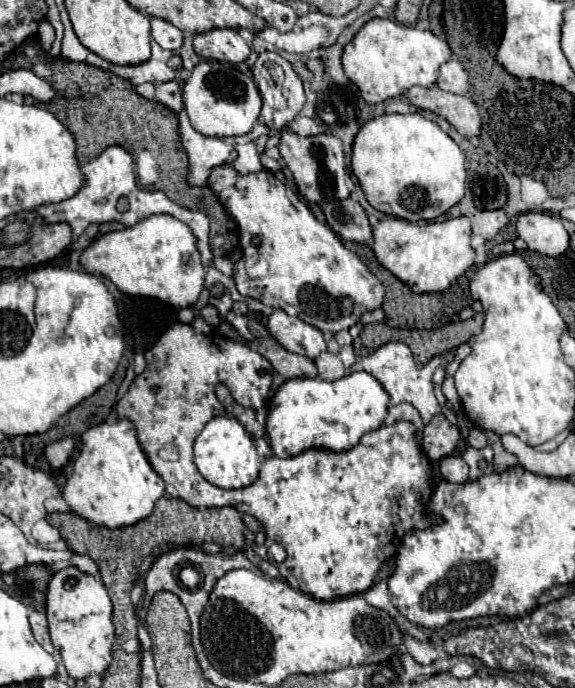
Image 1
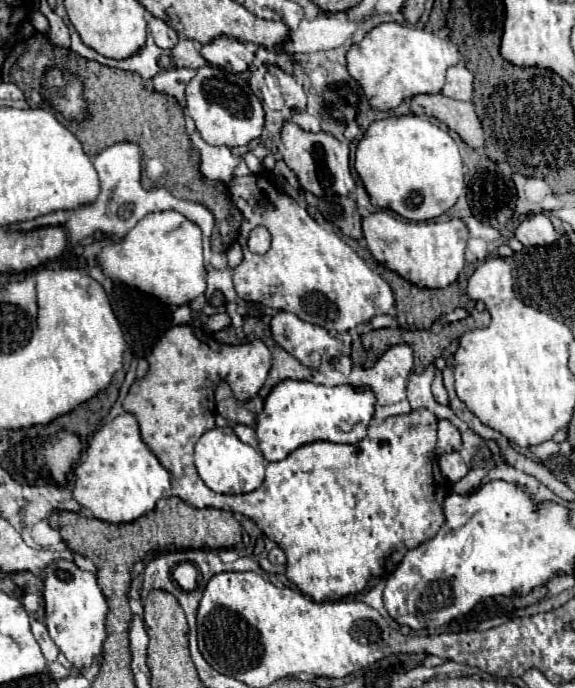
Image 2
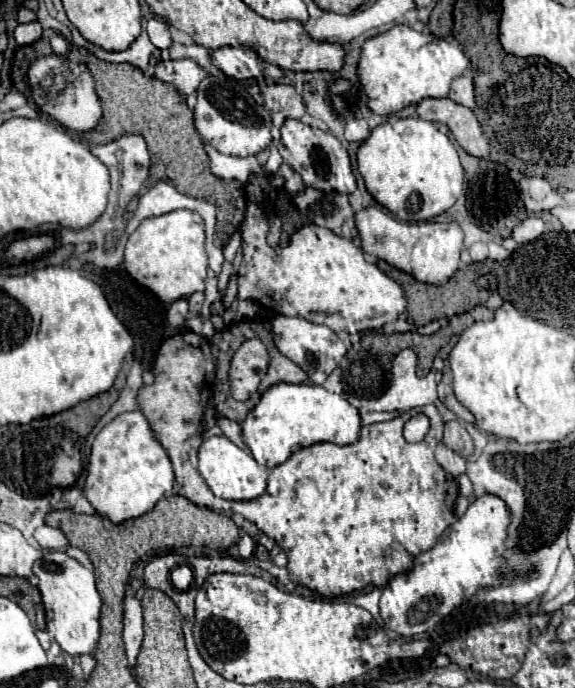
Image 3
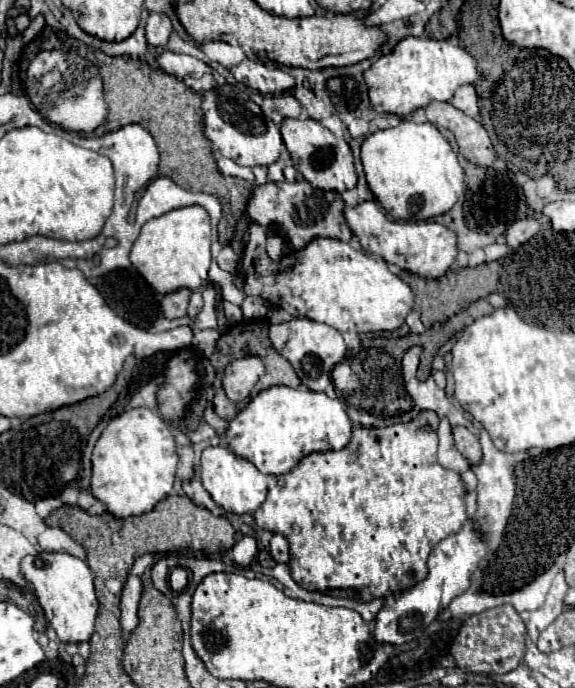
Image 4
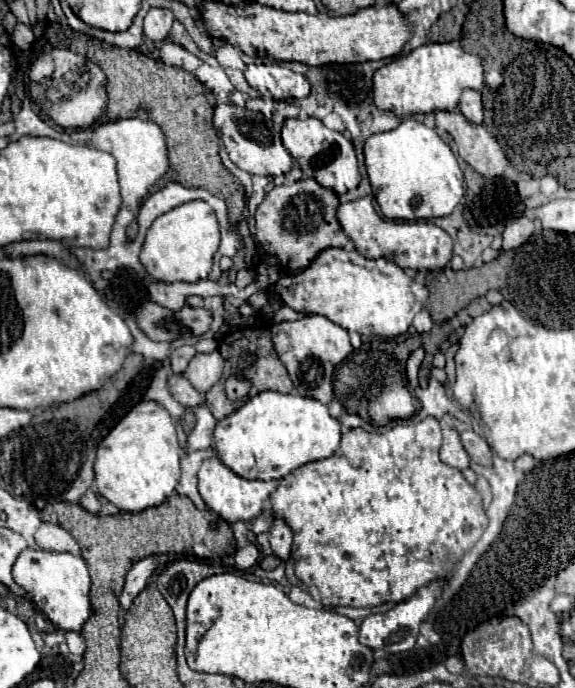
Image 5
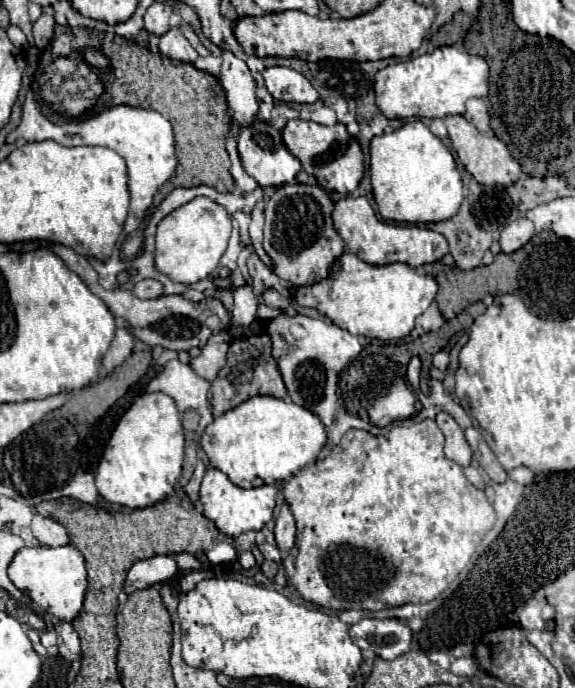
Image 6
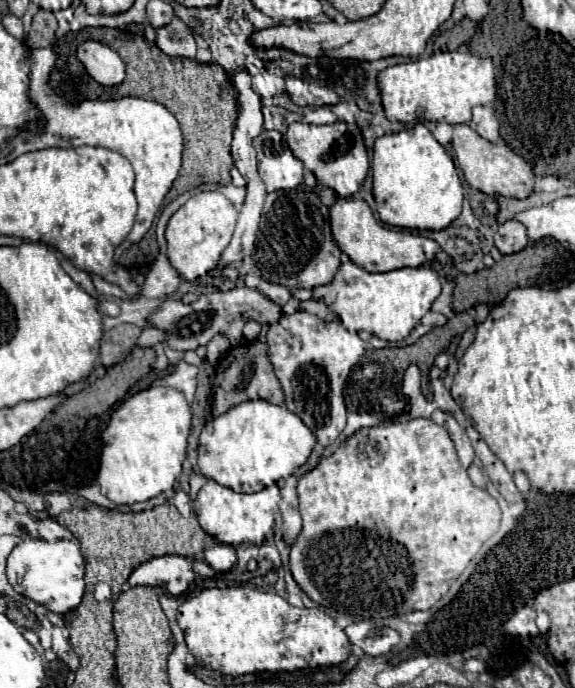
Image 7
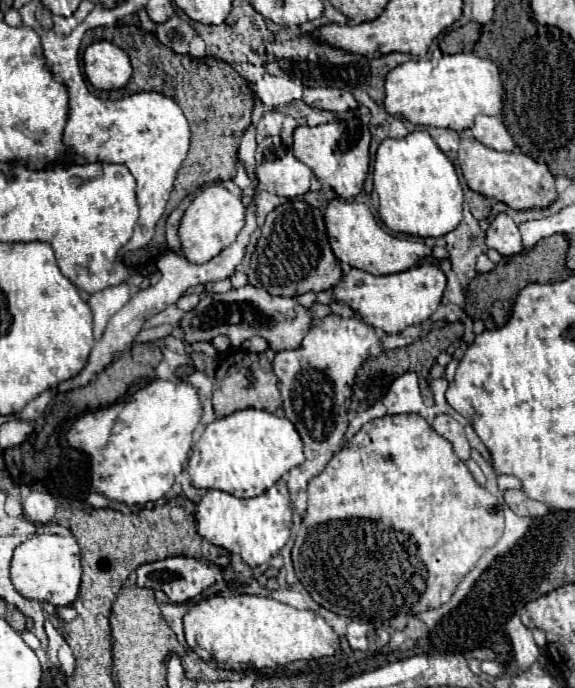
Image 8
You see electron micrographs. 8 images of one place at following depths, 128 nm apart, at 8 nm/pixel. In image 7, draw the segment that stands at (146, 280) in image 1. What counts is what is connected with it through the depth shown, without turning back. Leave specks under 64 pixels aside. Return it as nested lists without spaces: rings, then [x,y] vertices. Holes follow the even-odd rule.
[[[200,192],[192,196],[166,224],[166,254],[172,268],[186,282],[198,280],[216,268],[220,252],[230,244],[238,220],[234,204],[220,192]]]

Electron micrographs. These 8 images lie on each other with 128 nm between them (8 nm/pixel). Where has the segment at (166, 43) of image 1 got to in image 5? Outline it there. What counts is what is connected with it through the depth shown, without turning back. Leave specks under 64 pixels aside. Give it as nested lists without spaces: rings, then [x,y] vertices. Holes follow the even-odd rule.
[[[150,8],[150,12],[144,18],[144,34],[152,42],[162,42],[168,38],[172,22],[174,22],[174,14],[170,10]]]

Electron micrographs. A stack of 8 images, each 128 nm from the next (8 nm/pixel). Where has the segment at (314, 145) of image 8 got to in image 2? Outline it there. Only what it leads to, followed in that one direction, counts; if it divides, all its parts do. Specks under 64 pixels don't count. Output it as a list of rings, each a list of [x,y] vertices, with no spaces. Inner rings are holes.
[[[286,122],[277,147],[283,161],[298,176],[298,182],[306,192],[314,196],[324,196],[326,192],[348,196],[350,192],[354,192],[354,177],[348,160],[348,144],[328,136],[326,132],[312,134],[312,132],[304,132],[294,122]]]

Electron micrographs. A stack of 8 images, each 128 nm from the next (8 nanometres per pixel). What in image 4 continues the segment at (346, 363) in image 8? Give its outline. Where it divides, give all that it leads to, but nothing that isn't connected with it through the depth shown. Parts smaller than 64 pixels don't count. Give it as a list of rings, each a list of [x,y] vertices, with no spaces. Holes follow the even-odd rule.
[[[292,318],[290,322],[272,324],[270,326],[270,340],[272,340],[274,348],[292,364],[292,368],[296,370],[302,384],[314,392],[324,392],[332,384],[332,380],[330,380],[332,368],[346,354],[346,344],[344,344],[344,338],[338,330],[334,330],[328,324],[308,320],[308,318]],[[274,534],[274,538],[270,540],[270,554],[276,562],[288,562],[290,554],[288,554],[288,542],[282,534]]]

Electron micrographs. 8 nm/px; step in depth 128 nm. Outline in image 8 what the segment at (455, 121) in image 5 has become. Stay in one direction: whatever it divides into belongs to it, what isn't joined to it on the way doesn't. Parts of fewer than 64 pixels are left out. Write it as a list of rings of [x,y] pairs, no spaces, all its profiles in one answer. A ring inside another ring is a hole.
[[[460,138],[458,164],[470,190],[486,198],[500,200],[514,210],[546,208],[550,202],[556,200],[554,176],[548,172],[546,164],[538,164],[536,160],[522,152],[498,152],[474,138]]]

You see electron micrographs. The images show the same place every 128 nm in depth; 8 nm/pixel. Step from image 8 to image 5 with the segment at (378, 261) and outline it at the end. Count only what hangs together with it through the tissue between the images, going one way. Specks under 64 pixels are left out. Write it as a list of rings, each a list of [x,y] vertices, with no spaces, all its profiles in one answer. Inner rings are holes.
[[[370,196],[340,204],[338,222],[342,224],[350,240],[356,244],[358,252],[368,250],[368,254],[364,254],[366,258],[390,258],[396,266],[412,270],[440,270],[452,258],[452,238],[448,236],[448,232],[444,232],[436,224],[422,220],[420,222],[387,220],[374,210]]]

